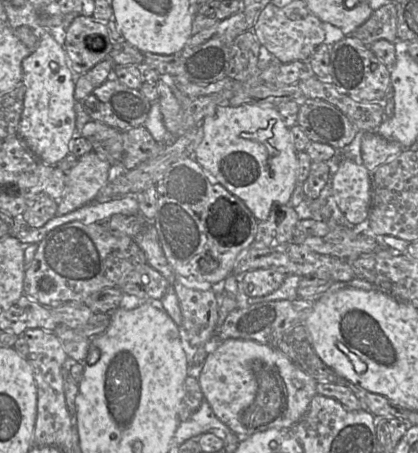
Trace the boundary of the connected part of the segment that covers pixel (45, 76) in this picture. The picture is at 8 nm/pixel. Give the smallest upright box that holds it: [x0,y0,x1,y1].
[18,33,78,166]

